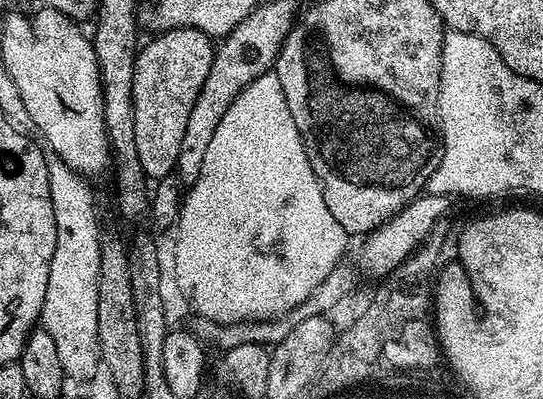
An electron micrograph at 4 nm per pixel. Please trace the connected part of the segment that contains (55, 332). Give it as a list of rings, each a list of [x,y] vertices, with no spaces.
[[[54,154],[47,156],[47,169],[53,222],[57,222],[57,246],[53,250],[53,262],[49,262],[49,286],[45,286],[41,327],[53,338],[64,373],[70,379],[83,380],[94,375],[101,364],[97,332],[101,226],[95,213],[95,196],[83,173],[65,166]]]

